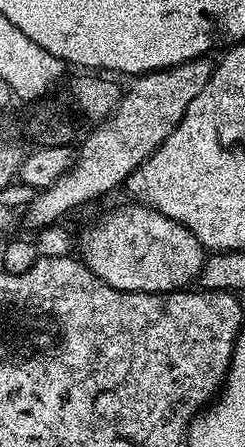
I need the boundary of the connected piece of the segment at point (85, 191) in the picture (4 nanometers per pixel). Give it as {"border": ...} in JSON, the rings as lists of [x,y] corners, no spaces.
{"border":[[[209,56],[197,57],[171,69],[158,69],[155,73],[141,74],[135,80],[138,82],[131,89],[127,88],[123,92],[122,102],[115,107],[113,113],[105,121],[95,124],[91,128],[94,130],[83,139],[82,146],[77,146],[74,163],[66,173],[60,175],[60,179],[56,179],[56,183],[52,183],[52,187],[35,192],[32,203],[25,206],[24,214],[26,213],[26,221],[31,225],[31,230],[37,231],[55,224],[72,209],[76,209],[96,197],[104,196],[117,185],[118,188],[125,186],[126,180],[156,152],[160,143],[164,143],[164,139],[168,139],[168,135],[172,135],[172,131],[176,131],[180,119],[184,119],[184,111],[188,111],[188,103],[192,103],[192,99],[196,99],[196,95],[200,95],[200,91],[204,91],[204,83],[208,83],[215,66],[215,62],[210,60]]]}

